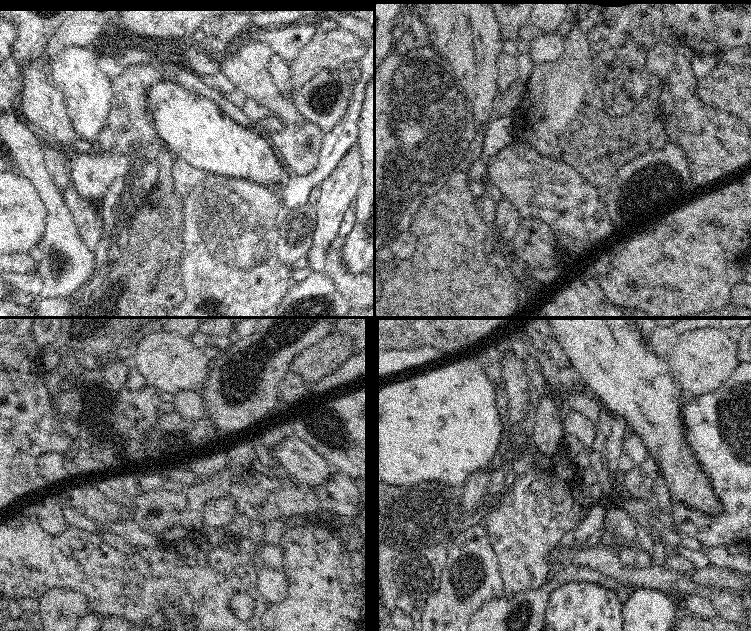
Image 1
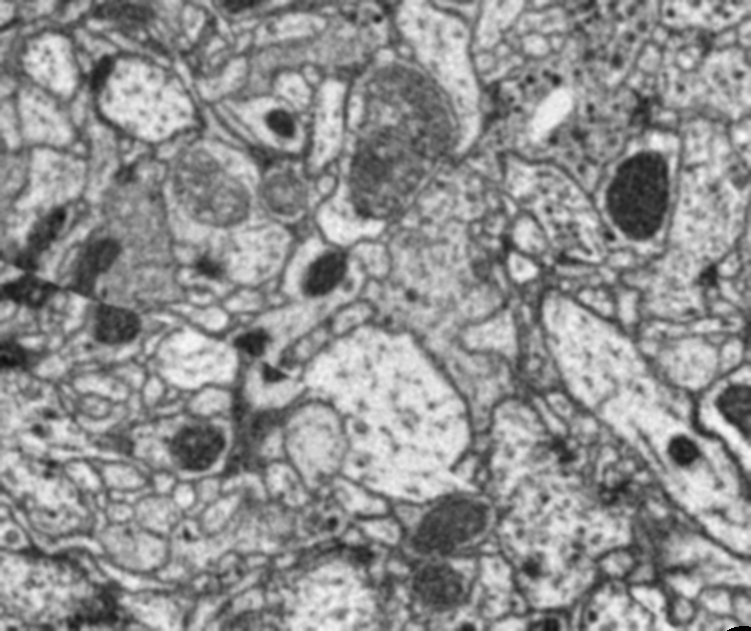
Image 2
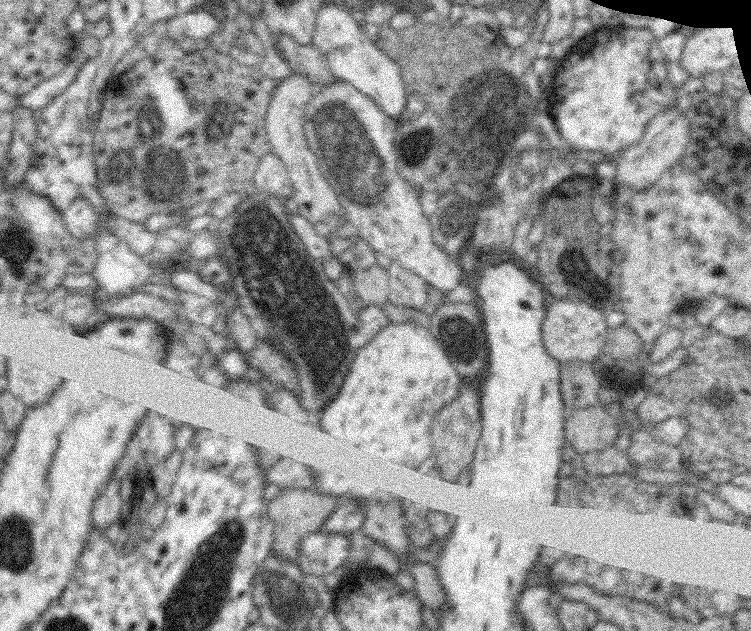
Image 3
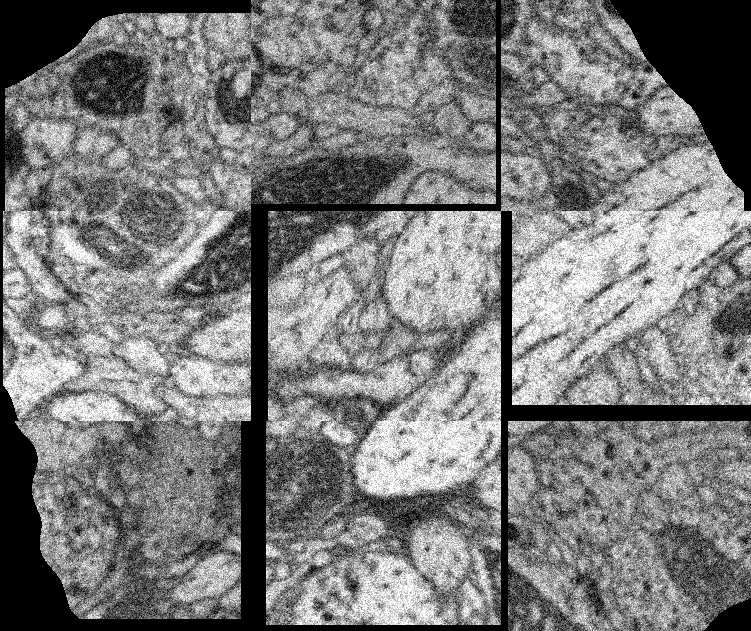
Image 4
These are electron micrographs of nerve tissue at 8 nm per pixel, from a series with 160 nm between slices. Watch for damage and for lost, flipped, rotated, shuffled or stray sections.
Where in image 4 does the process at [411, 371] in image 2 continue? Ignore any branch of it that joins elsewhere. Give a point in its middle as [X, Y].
[442, 256]

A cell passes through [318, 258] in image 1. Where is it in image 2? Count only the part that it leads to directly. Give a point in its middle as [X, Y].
[328, 132]

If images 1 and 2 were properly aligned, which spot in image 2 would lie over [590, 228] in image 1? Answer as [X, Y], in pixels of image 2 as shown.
[570, 208]

